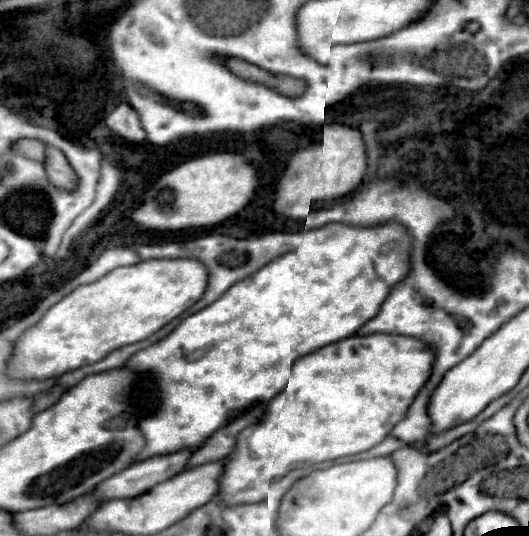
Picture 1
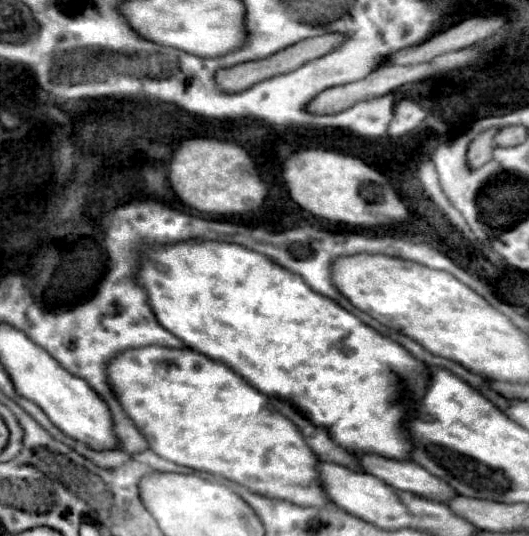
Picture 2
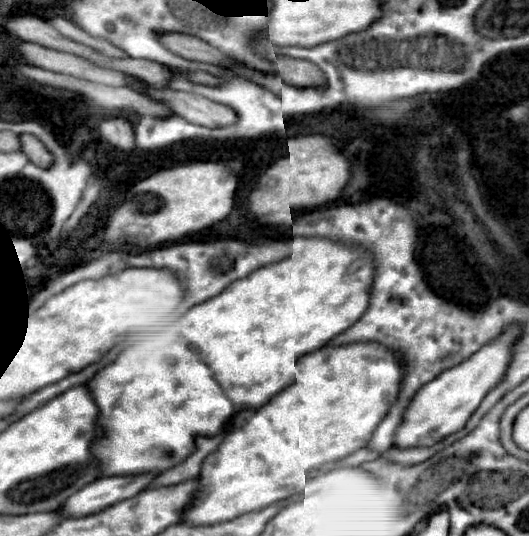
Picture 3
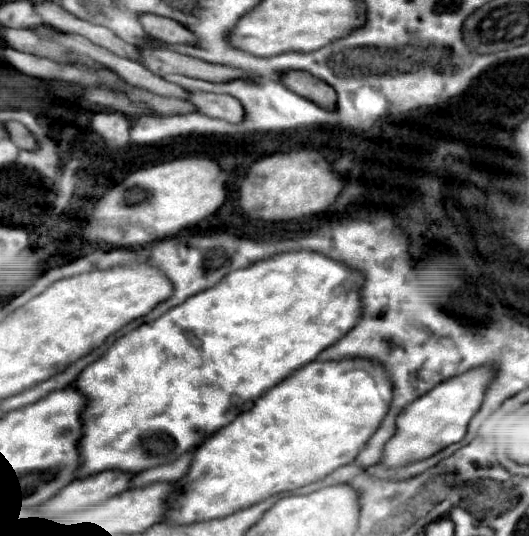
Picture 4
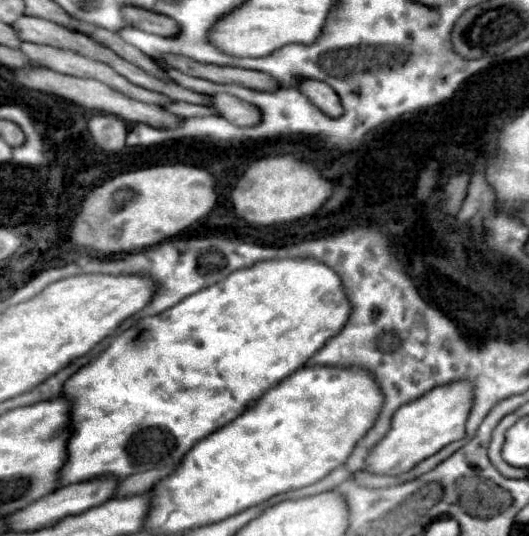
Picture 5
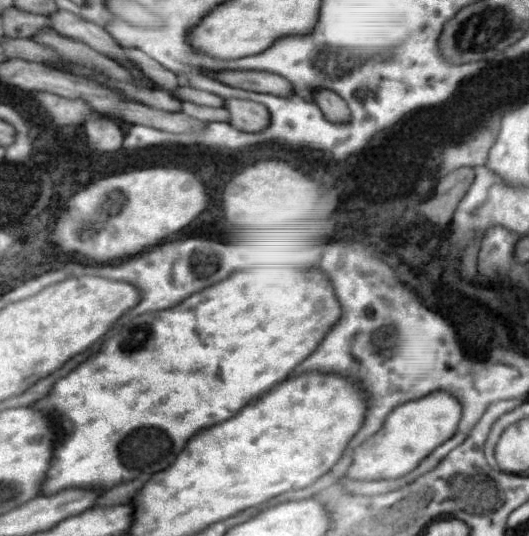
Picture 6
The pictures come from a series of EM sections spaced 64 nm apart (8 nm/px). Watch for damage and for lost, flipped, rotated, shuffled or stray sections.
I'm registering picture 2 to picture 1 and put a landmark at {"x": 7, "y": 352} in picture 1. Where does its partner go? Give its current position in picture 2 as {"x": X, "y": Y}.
{"x": 520, "y": 343}

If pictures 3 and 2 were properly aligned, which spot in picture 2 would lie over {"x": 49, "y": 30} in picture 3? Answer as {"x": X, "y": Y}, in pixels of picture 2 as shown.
{"x": 480, "y": 21}

